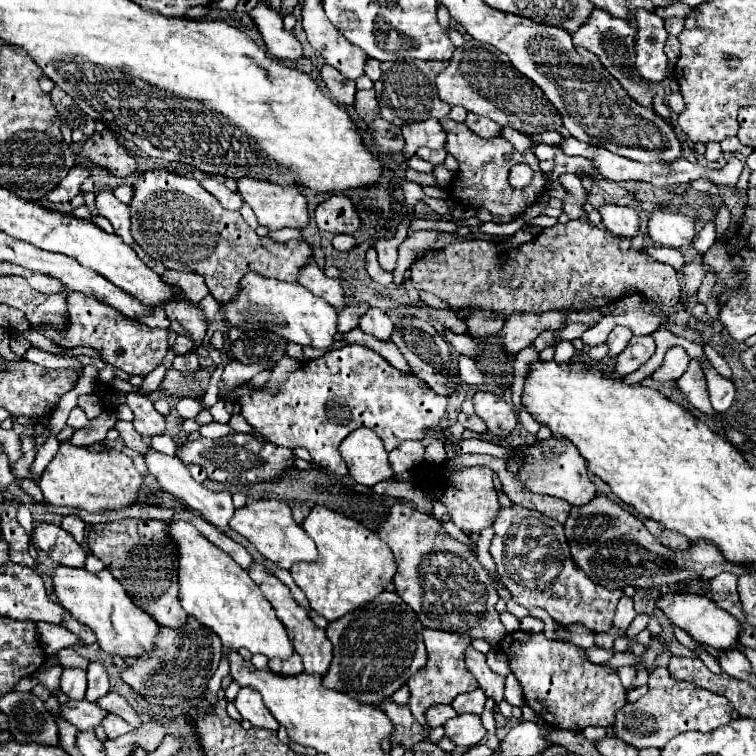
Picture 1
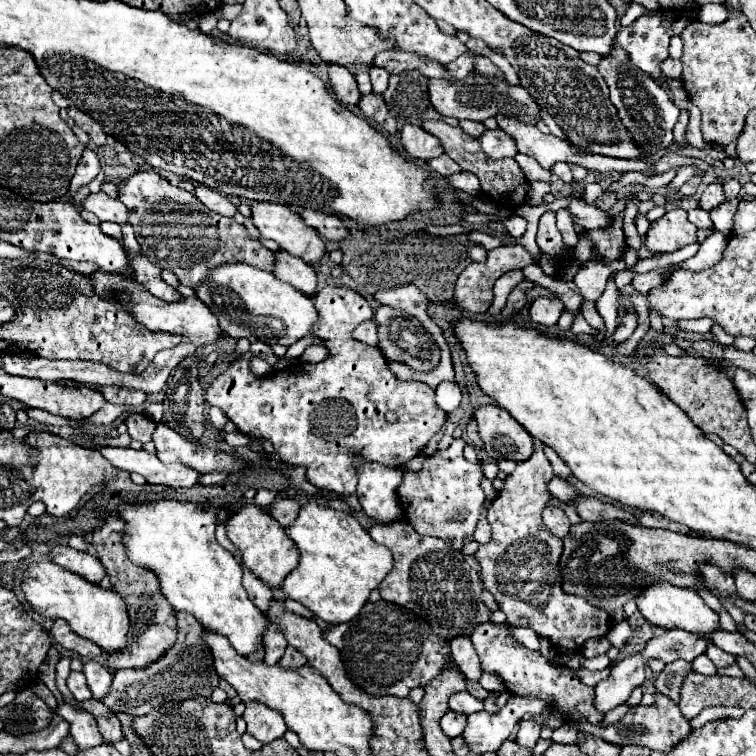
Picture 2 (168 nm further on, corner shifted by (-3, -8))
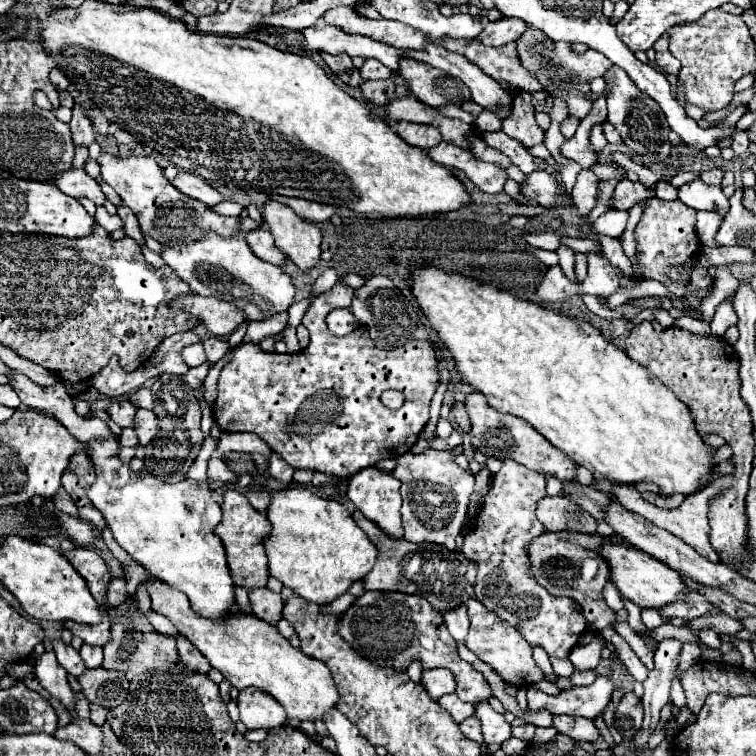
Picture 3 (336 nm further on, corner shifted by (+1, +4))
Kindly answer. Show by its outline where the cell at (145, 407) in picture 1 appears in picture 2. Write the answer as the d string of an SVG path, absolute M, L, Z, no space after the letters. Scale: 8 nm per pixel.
M128 414L124 418L126 426L128 426L128 434L132 440L138 442L150 442L152 440L152 432L154 432L154 422L150 422L144 414Z

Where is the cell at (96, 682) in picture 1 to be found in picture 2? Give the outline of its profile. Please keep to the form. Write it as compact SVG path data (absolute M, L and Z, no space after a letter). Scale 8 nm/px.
M88 660L84 664L82 672L84 672L84 676L88 680L88 686L90 686L96 700L100 700L102 696L108 694L110 684L112 684L112 674L100 660Z

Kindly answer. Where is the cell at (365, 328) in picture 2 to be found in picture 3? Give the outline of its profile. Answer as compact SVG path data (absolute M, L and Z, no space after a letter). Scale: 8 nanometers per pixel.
M332 310L326 316L326 324L334 336L346 336L360 326L350 310Z

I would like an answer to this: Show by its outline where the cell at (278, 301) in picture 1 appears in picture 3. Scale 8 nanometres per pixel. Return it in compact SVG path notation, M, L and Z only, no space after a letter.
M208 234L204 240L184 248L164 248L162 258L190 286L192 292L232 302L244 312L246 320L268 320L276 314L284 314L296 296L290 276L284 274L282 268L254 256L242 234L234 238Z

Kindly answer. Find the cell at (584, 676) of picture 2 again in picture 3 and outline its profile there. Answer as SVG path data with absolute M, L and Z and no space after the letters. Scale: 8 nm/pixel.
M574 670L574 674L572 674L572 682L576 684L576 686L588 686L588 684L592 684L594 680L596 680L596 672L592 670L592 672L580 672L580 670Z

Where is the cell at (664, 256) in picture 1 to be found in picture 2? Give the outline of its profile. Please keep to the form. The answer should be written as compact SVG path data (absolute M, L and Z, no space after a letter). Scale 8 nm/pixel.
M712 230L712 234L700 244L700 250L694 258L682 262L680 266L684 270L704 270L704 268L710 268L712 264L718 264L718 260L722 260L722 254L724 254L724 248L728 244L728 234L726 232L718 232L718 230Z

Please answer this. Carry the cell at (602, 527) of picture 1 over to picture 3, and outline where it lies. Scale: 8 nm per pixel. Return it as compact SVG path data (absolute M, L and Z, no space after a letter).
M574 530L566 532L544 532L536 540L532 540L528 554L534 566L536 580L548 588L552 594L572 596L584 610L584 616L592 628L608 628L616 622L616 612L608 608L606 600L602 598L602 588L612 582L608 562L598 554L598 548L604 544L622 544L628 542L620 536L600 536L600 534L582 534Z

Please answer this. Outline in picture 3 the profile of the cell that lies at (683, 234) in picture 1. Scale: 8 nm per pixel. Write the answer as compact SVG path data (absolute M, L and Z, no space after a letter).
M652 198L648 200L646 208L644 208L644 214L636 226L636 254L638 254L638 260L640 260L640 266L636 268L634 266L634 272L636 274L644 274L646 278L654 278L654 280L660 280L672 294L676 296L686 296L688 294L688 288L676 288L664 274L664 270L670 266L670 264L682 264L686 266L690 262L690 258L694 254L698 254L700 250L700 244L698 244L698 238L696 238L696 210L682 204L678 198L676 200L670 200L670 202L664 202L664 200L658 200L658 198Z

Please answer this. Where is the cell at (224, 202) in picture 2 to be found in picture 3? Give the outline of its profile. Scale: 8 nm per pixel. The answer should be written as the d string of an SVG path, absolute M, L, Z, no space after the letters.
M180 170L180 174L172 180L172 184L180 192L184 192L186 196L196 198L196 200L200 200L200 202L204 202L208 206L216 206L216 204L220 204L224 200L224 196L218 190L214 190L210 184L206 184L204 178L196 176L192 172L182 172Z

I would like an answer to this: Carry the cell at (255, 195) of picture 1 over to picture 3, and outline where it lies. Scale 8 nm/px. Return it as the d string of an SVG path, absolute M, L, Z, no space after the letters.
M268 200L262 208L262 218L270 228L276 246L300 268L308 270L320 260L322 232L312 222L302 220L292 208Z

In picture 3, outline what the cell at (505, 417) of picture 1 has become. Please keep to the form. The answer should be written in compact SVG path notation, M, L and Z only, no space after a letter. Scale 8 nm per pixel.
M472 392L466 398L466 410L472 422L472 446L476 450L480 450L486 456L494 456L500 460L512 458L518 460L520 464L526 464L528 468L536 470L536 472L546 472L546 476L554 474L560 478L560 482L568 482L568 480L576 480L574 472L576 472L576 464L558 448L554 448L538 430L534 430L530 424L526 424L524 420L518 420L516 416L510 414L502 414L496 408L490 408L488 400L484 394L480 392Z

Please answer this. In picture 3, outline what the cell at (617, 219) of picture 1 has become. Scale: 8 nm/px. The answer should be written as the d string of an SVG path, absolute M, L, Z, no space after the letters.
M534 170L530 176L526 176L526 182L522 184L522 194L538 200L544 208L562 204L564 200L562 186L544 170Z

